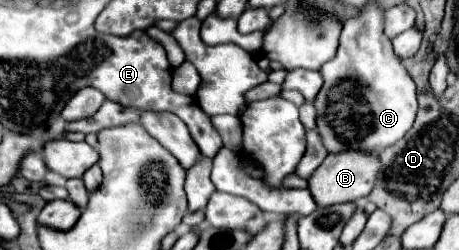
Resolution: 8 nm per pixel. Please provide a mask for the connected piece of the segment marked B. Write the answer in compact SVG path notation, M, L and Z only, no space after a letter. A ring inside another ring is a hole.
M349 150L343 154L329 154L309 178L309 190L321 208L343 204L343 202L357 202L359 198L365 198L367 194L371 194L377 174L379 174L379 154L377 152L363 154L363 150Z

